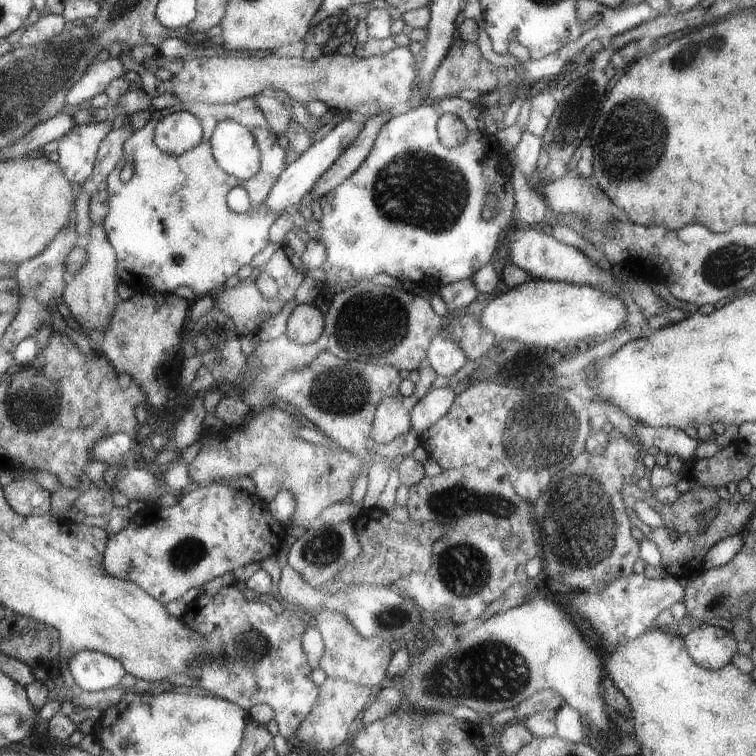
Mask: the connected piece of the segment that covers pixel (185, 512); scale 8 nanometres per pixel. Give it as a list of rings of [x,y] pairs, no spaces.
[[[215,482],[215,484],[209,484],[209,486],[203,486],[203,484],[197,486],[197,488],[191,486],[185,491],[181,500],[176,505],[160,507],[160,512],[157,514],[153,512],[151,506],[145,506],[130,519],[126,527],[111,536],[104,554],[105,568],[107,568],[107,572],[111,572],[113,576],[131,580],[131,582],[138,584],[157,600],[163,600],[163,604],[169,604],[169,602],[173,602],[173,600],[181,599],[181,596],[183,596],[187,590],[191,590],[193,586],[201,587],[201,585],[205,584],[208,580],[213,580],[213,578],[217,578],[217,576],[223,576],[223,574],[231,572],[235,570],[235,568],[239,568],[239,566],[245,566],[246,564],[251,564],[251,562],[257,562],[257,560],[261,562],[261,560],[265,560],[265,558],[269,558],[269,556],[275,556],[277,552],[282,552],[279,546],[281,546],[281,540],[283,540],[283,538],[277,536],[277,532],[275,532],[275,528],[273,528],[273,522],[277,522],[277,520],[273,518],[273,514],[271,514],[269,508],[265,506],[265,502],[257,500],[257,498],[251,496],[251,494],[239,492],[239,490],[235,490],[233,486],[229,486],[229,484],[219,484],[219,482]]]

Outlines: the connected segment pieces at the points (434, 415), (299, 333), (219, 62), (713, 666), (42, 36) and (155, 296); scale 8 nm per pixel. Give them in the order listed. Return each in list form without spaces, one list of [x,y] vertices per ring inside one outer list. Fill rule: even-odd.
[[[452,385],[429,389],[410,410],[408,429],[417,436],[425,432],[449,410],[454,396]]]
[[[313,302],[299,305],[290,314],[284,333],[300,345],[313,344],[325,330],[326,317],[327,314]]]
[[[395,45],[389,52],[382,54],[381,56],[374,57],[365,57],[357,58],[355,55],[342,56],[338,53],[329,53],[328,55],[322,55],[318,59],[313,59],[312,61],[304,60],[302,57],[276,57],[270,53],[268,54],[240,54],[236,53],[230,56],[222,57],[215,51],[210,52],[209,50],[200,51],[198,55],[193,56],[192,58],[186,59],[185,64],[179,65],[175,68],[175,76],[171,79],[173,83],[173,91],[171,94],[177,97],[177,100],[183,101],[184,103],[205,103],[205,104],[219,104],[219,103],[234,103],[238,100],[254,97],[259,93],[263,93],[265,90],[282,90],[298,101],[308,103],[309,101],[317,101],[320,105],[329,106],[331,108],[331,113],[335,110],[346,110],[350,114],[353,114],[355,117],[359,119],[366,119],[375,115],[379,115],[380,113],[386,113],[389,117],[394,117],[399,112],[399,108],[401,108],[402,104],[406,104],[409,109],[413,107],[420,107],[423,104],[427,104],[426,96],[427,86],[421,87],[417,80],[416,69],[418,64],[413,60],[413,55],[409,52],[408,47],[398,47]]]
[[[695,624],[695,628],[682,638],[691,660],[707,670],[717,670],[730,662],[737,653],[737,643],[732,633],[723,628]]]
[[[49,13],[41,16],[36,23],[23,29],[13,38],[14,46],[35,46],[53,40],[65,30],[66,18],[63,15]]]
[[[138,291],[130,299],[118,304],[114,320],[99,344],[105,356],[115,365],[118,372],[125,372],[131,382],[143,389],[147,406],[161,410],[167,406],[169,384],[159,378],[159,370],[175,362],[181,352],[181,334],[189,316],[189,302],[177,294]]]

